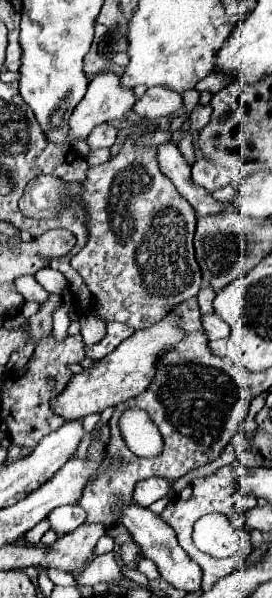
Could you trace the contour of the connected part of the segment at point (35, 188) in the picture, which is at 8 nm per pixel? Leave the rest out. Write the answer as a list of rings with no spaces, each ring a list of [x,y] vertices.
[[[131,139],[103,165],[93,165],[83,183],[35,177],[29,181],[19,209],[25,217],[55,217],[65,201],[81,201],[87,213],[87,243],[71,257],[71,267],[83,277],[97,301],[95,317],[125,323],[141,331],[163,319],[179,301],[197,297],[201,271],[195,261],[195,209],[183,199],[169,177],[159,171],[155,147],[133,147]]]

